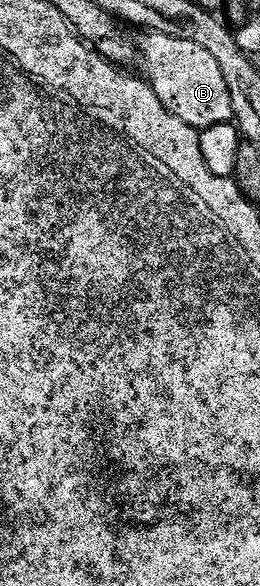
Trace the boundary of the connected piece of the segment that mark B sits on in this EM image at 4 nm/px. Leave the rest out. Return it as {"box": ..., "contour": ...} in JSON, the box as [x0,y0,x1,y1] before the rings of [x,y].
{"box":[138,32,232,130],"contour":[[[148,32],[145,40],[138,44],[138,56],[144,59],[143,79],[148,81],[154,94],[186,126],[203,130],[215,124],[226,124],[232,120],[232,103],[230,102],[230,90],[226,90],[226,78],[222,78],[222,69],[218,67],[218,61],[200,46],[196,46],[192,41],[179,40],[176,37],[168,37],[166,34]]]}

